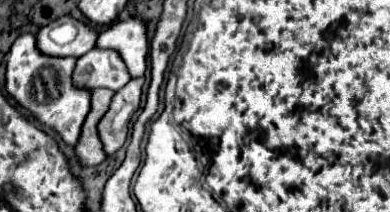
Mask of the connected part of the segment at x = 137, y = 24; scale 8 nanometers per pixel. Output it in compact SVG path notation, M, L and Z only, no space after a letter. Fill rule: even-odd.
M128 18L102 30L96 38L96 48L116 50L120 58L124 58L124 64L128 66L130 78L144 76L148 36L146 36L146 24L140 18Z

